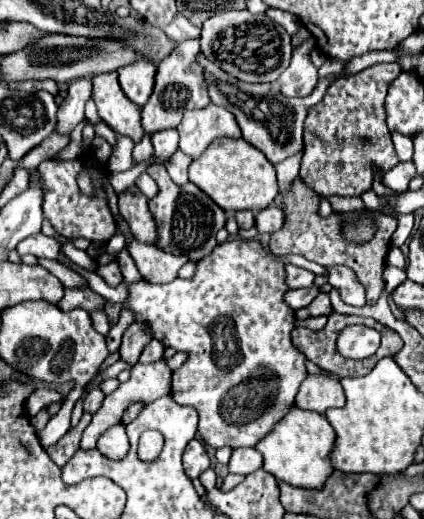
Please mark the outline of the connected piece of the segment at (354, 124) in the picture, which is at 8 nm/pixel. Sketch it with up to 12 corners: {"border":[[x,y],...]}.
{"border":[[397,62],[337,78],[309,108],[299,170],[361,196],[399,162],[385,126]]}

